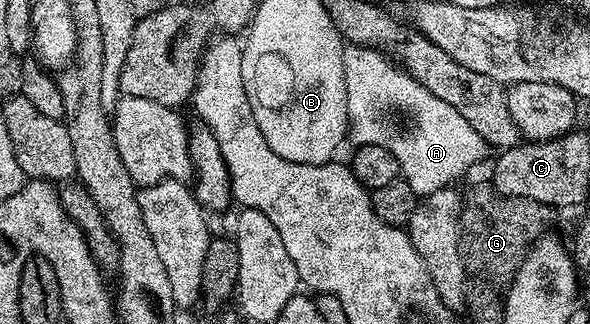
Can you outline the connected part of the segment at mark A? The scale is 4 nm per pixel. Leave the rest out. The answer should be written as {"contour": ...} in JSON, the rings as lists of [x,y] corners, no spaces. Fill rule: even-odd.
{"contour":[[[347,43],[343,47],[344,54],[344,86],[348,90],[348,122],[350,123],[349,139],[355,145],[382,144],[396,158],[402,167],[401,179],[407,180],[412,190],[419,198],[430,196],[436,190],[449,188],[465,174],[469,168],[474,168],[486,156],[488,145],[486,140],[468,126],[468,118],[460,114],[460,110],[452,110],[448,102],[440,102],[436,94],[424,90],[420,82],[413,80],[401,66],[394,63],[384,52],[374,48],[365,48],[359,44]],[[394,112],[407,112],[414,123],[414,129],[409,132],[398,121]]]}

